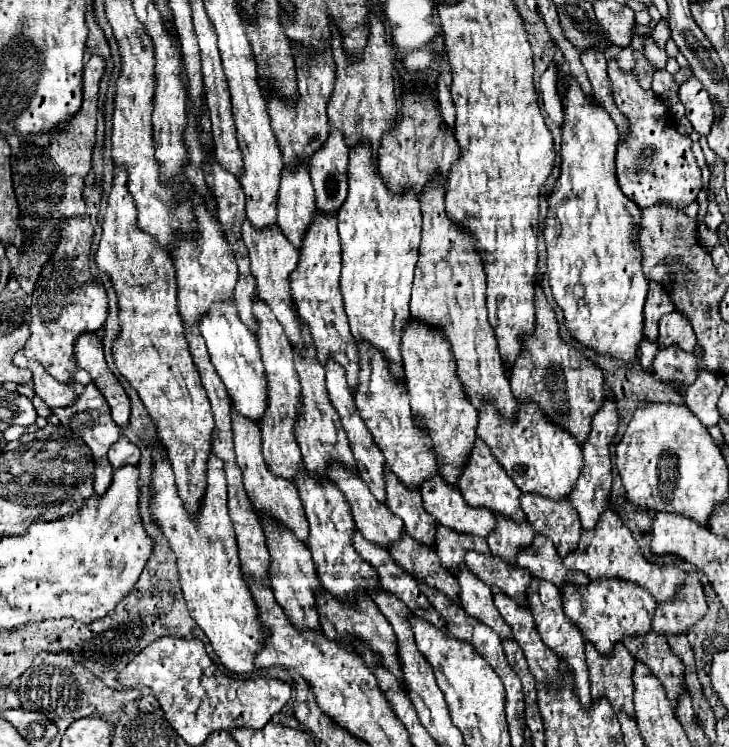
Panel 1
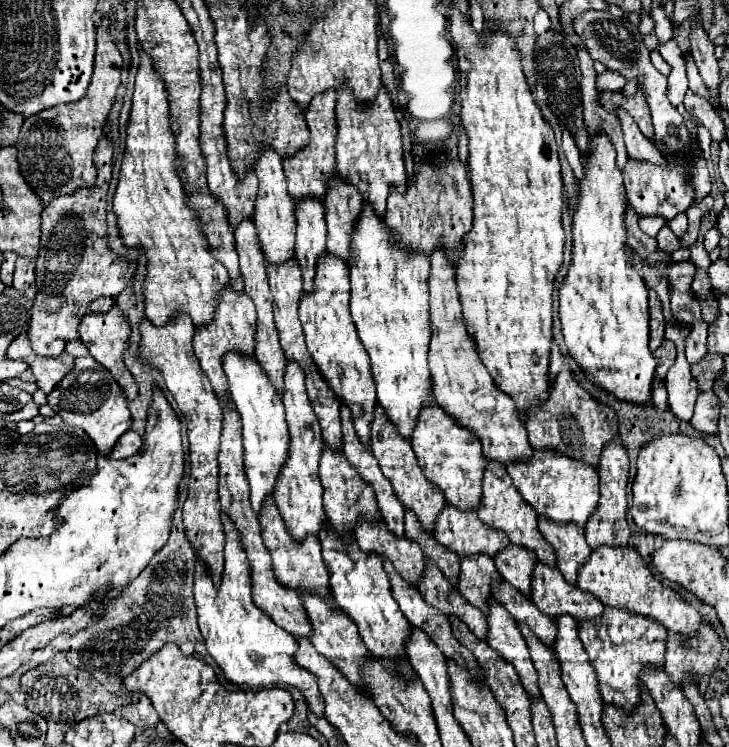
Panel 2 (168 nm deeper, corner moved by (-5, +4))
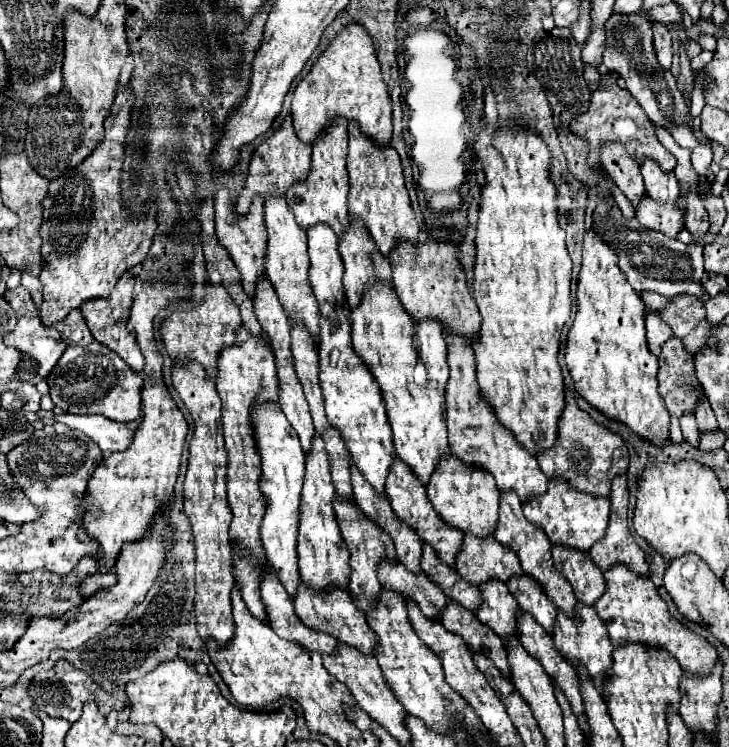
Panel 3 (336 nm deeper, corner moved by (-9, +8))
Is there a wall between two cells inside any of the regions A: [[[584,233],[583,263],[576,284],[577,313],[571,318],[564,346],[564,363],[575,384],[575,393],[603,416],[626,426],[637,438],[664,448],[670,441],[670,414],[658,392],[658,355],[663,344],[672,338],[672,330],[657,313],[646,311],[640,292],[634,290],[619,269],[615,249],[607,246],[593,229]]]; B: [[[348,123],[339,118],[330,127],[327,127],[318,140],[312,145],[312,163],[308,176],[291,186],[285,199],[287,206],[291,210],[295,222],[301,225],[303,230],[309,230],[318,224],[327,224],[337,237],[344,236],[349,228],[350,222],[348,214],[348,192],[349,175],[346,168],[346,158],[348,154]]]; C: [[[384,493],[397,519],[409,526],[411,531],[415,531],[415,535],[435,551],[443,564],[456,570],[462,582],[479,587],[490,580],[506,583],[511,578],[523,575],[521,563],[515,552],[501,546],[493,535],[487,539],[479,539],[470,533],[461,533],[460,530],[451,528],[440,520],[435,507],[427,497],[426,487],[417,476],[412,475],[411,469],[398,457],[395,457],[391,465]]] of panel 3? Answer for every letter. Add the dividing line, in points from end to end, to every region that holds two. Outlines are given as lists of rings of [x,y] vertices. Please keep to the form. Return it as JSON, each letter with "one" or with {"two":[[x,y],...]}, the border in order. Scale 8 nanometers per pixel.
{"A":{"two":[[646,311],[644,316],[646,345],[657,355]]},"B":"one","C":{"two":[[464,533],[461,547],[455,556],[454,568]]}}

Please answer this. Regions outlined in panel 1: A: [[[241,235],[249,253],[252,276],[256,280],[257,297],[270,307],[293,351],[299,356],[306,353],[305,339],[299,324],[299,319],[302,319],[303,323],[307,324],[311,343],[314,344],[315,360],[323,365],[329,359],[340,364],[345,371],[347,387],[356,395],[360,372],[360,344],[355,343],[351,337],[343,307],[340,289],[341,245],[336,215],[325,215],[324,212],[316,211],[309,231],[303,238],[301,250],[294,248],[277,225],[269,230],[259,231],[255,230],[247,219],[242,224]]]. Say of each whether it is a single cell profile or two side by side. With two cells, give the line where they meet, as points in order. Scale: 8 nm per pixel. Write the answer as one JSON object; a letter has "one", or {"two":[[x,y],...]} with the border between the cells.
{"A":{"two":[[299,250],[297,265],[288,279],[294,310],[299,318]]}}

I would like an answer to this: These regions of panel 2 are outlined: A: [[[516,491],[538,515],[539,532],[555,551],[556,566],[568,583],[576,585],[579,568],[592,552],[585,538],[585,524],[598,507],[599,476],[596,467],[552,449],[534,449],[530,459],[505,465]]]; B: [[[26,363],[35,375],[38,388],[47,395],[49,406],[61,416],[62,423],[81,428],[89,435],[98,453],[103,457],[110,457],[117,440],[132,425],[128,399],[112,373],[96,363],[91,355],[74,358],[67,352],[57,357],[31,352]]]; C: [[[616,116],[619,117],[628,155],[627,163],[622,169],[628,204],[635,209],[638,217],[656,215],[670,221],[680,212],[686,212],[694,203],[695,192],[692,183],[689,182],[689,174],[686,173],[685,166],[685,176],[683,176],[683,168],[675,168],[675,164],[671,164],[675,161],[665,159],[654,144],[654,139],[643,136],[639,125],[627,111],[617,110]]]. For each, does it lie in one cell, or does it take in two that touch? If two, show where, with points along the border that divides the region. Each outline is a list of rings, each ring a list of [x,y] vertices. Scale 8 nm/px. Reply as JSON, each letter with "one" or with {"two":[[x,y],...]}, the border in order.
{"A":{"two":[[538,515],[545,514],[556,522],[571,521],[583,527]]},"B":{"two":[[74,358],[71,369],[47,395]]},"C":{"two":[[628,157],[645,160],[661,166],[664,166],[667,161]]}}

